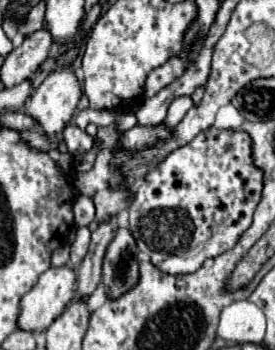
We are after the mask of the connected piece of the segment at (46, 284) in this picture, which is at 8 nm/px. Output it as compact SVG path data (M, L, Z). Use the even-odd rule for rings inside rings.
M70 265L50 267L38 283L22 297L18 327L28 331L44 331L68 307L74 297L76 271Z

